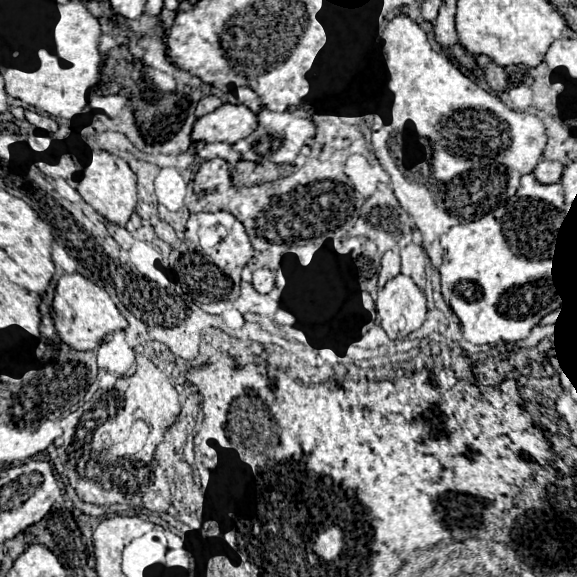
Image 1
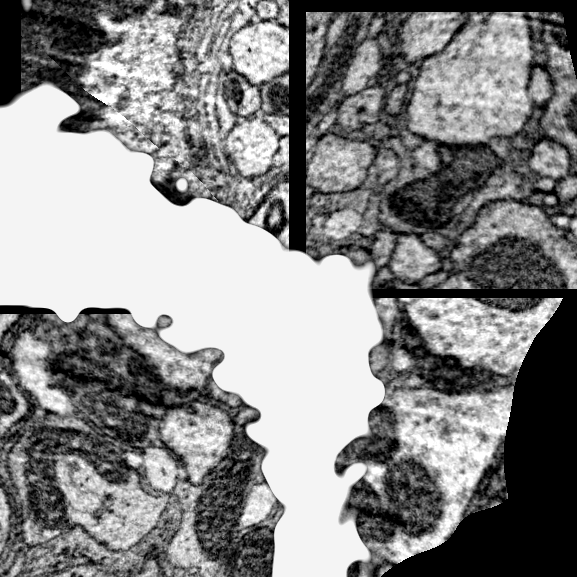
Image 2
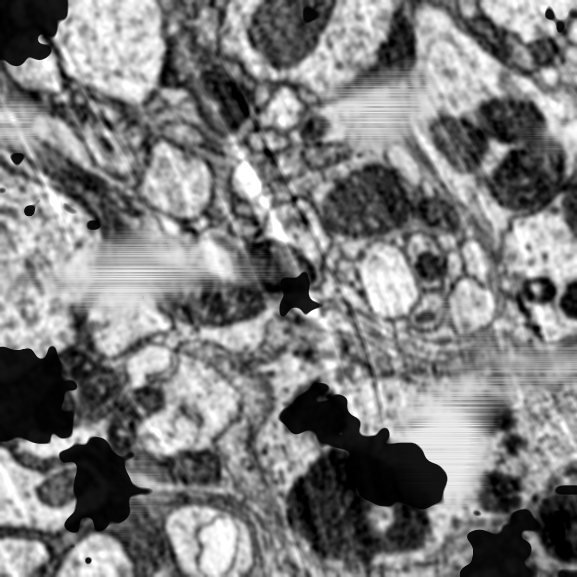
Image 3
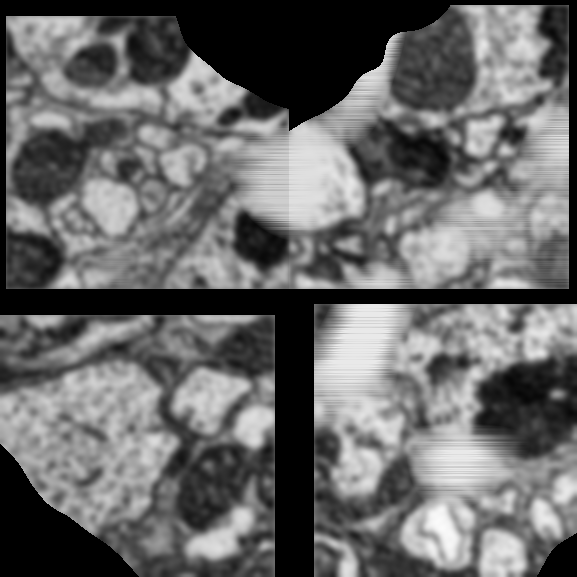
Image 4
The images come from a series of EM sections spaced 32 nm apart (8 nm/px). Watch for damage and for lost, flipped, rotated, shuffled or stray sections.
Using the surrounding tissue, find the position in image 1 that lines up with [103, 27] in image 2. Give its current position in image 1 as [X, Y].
[286, 457]

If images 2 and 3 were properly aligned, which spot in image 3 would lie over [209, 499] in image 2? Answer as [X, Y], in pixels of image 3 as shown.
[189, 310]

